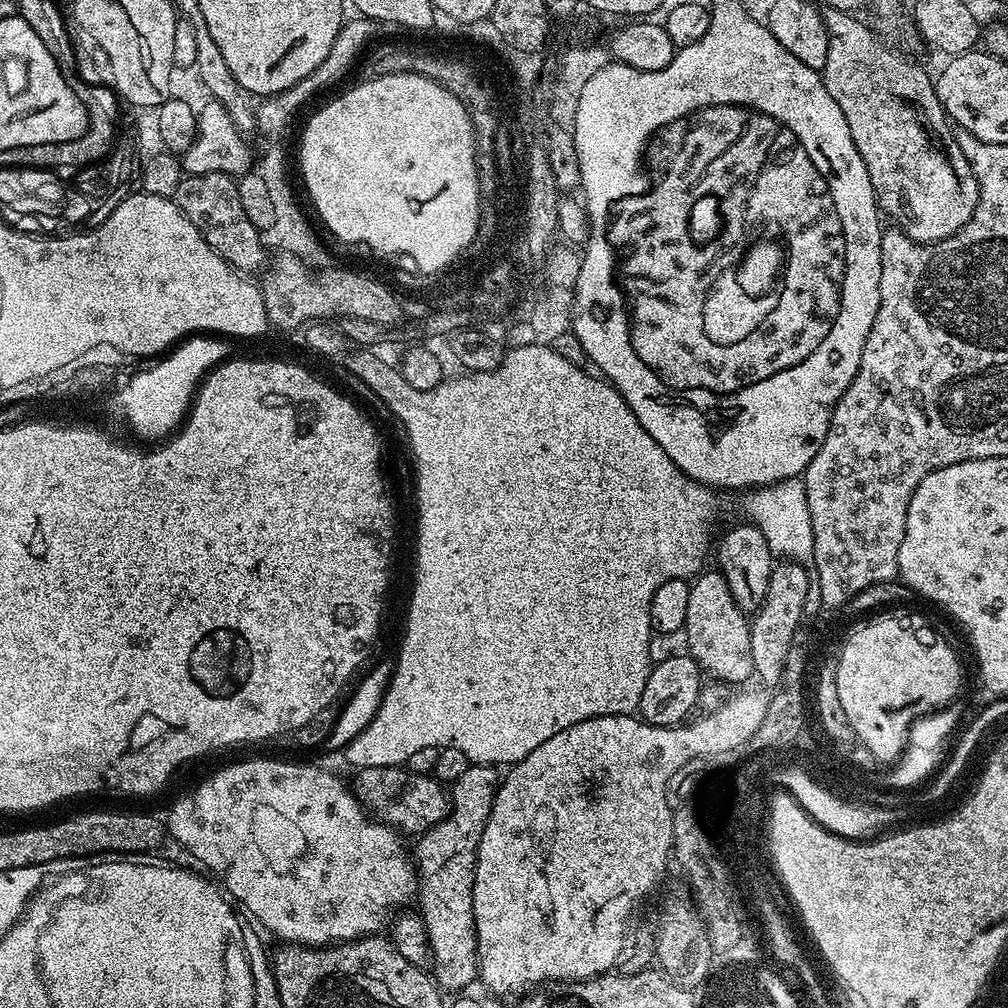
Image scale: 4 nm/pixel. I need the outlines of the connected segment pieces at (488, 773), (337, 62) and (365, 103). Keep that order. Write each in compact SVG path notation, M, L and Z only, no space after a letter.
M469 763L466 774L450 785L451 808L442 822L419 837L420 845L414 848L414 863L418 873L418 905L428 931L428 941L432 947L434 979L441 989L464 988L478 976L476 967L476 923L474 922L474 874L476 873L476 851L486 822L492 813L492 803L496 789L500 787L501 773L490 764Z
M363 18L345 19L344 25L340 28L338 38L334 38L334 46L330 46L330 54L326 54L326 62L322 62L322 66L318 66L318 70L314 70L314 74L306 74L306 78L302 78L302 82L298 82L294 86L290 86L290 90L282 90L276 96L270 96L259 101L256 110L256 128L264 131L268 136L276 136L288 123L292 120L292 115L303 106L307 100L312 100L316 96L316 92L320 92L323 88L328 88L331 84L336 84L348 72L348 67L355 62L360 56L360 51L367 46L372 40L372 35L378 31L377 25L371 20Z
M399 72L385 76L372 76L361 84L353 86L349 92L341 94L337 100L320 108L308 120L304 133L300 136L300 172L304 175L304 188L320 215L320 220L340 240L354 246L359 240L368 240L380 248L396 248L396 252L408 252L424 264L424 268L440 268L468 244L472 228L476 228L476 168L478 166L478 145L476 131L472 128L469 105L458 99L446 86L413 72Z

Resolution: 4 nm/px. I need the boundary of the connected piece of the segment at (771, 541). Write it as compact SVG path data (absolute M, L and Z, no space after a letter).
M800 476L768 484L765 488L754 488L743 493L744 512L749 521L762 530L762 538L770 546L773 557L785 561L811 565L814 530L810 522L810 506L806 502L806 486Z

